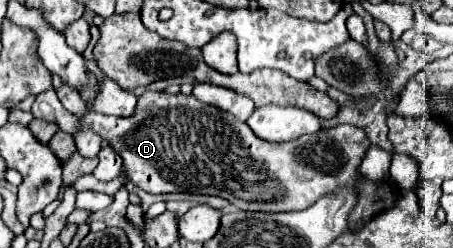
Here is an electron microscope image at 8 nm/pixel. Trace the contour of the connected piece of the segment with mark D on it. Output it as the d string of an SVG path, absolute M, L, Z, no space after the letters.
M53 88L35 98L31 114L55 122L69 134L89 128L99 134L101 140L107 140L107 144L123 158L123 172L114 180L102 182L93 174L82 176L74 184L78 193L115 194L127 180L151 194L213 194L227 198L239 210L295 212L309 208L309 204L333 194L337 188L353 188L357 204L347 218L349 232L357 232L361 224L389 212L399 200L399 188L391 180L369 180L359 172L359 164L369 150L369 140L363 128L351 124L321 128L315 134L305 134L287 144L271 144L259 140L245 122L235 120L235 116L215 106L199 102L193 94L171 96L167 92L145 92L137 100L133 116L121 118L87 112L79 118L59 104Z

